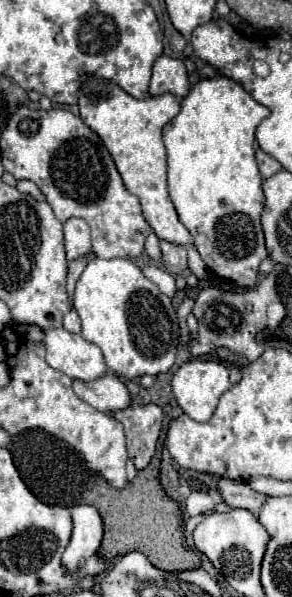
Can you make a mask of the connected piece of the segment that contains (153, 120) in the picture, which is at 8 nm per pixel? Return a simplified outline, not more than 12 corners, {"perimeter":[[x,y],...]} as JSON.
{"perimeter":[[87,74],[83,122],[99,134],[143,216],[187,246],[167,192],[163,126],[173,94],[137,100]]}

